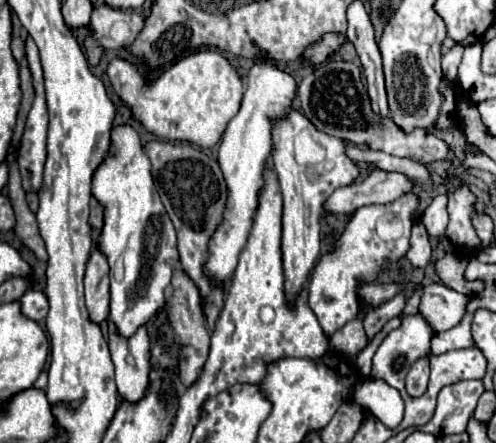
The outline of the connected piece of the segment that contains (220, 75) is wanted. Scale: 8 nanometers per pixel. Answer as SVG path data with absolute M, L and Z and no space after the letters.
M214 49L196 51L176 61L162 71L156 81L140 75L136 63L114 57L108 65L108 77L116 95L130 107L132 117L140 121L146 131L166 141L188 141L200 147L212 147L220 141L244 95L244 81L238 71Z

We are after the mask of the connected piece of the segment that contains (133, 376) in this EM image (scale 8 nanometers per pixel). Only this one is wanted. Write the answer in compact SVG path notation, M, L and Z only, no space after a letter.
M108 321L108 345L116 367L118 393L128 403L138 403L146 397L150 387L150 349L152 341L146 325L138 327L132 337L118 333L116 325Z

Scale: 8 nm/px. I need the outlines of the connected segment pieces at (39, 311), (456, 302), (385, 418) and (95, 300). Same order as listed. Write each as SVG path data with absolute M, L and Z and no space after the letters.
M28 289L20 297L20 303L22 303L22 313L32 321L44 321L50 309L44 291L36 291L36 289Z
M432 283L432 285L414 285L410 289L410 295L414 291L422 291L420 295L420 315L428 321L428 325L434 329L434 331L448 331L452 327L456 327L464 315L464 307L468 303L468 295L462 295L462 293L456 293L448 287L444 287L442 283Z
M364 379L354 389L354 401L376 415L386 427L396 427L404 415L404 403L394 387L384 381Z
M92 247L88 259L84 277L84 295L92 321L102 323L108 317L110 309L110 265L106 255L98 247Z

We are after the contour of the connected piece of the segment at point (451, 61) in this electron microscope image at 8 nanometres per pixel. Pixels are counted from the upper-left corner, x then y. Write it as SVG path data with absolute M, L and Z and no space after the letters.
M454 45L448 53L442 55L442 71L452 83L456 83L456 67L460 65L460 59L462 59L462 47L460 45Z

